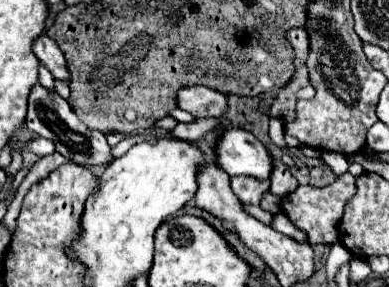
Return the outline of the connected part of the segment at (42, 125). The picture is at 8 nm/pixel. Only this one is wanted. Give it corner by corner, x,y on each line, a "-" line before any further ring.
35,85
31,95
29,95
29,111
27,111
27,121
25,127
35,131
39,137
47,137
55,143
57,151
63,157
69,157
73,163
91,167
91,169
103,169
107,163
113,161
111,147
107,145
107,139
101,131
89,129
69,107
69,103
59,97
57,93
49,93
41,85

